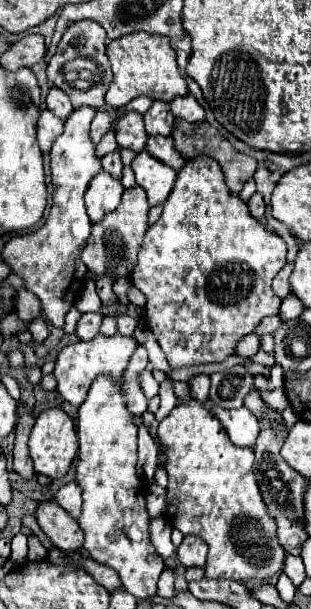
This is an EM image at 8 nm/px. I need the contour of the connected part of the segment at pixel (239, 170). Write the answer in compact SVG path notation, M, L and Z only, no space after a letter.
M177 118L171 136L173 136L173 140L175 140L177 150L179 150L185 158L193 158L193 156L201 156L201 154L215 158L215 160L221 164L221 168L223 168L223 172L225 172L227 188L229 188L233 194L239 194L241 188L243 188L243 184L245 184L249 178L253 178L253 174L255 174L255 170L257 170L257 160L251 158L251 156L245 156L245 154L237 152L237 150L233 148L233 144L231 144L227 138L223 138L209 122L189 124L189 122Z

